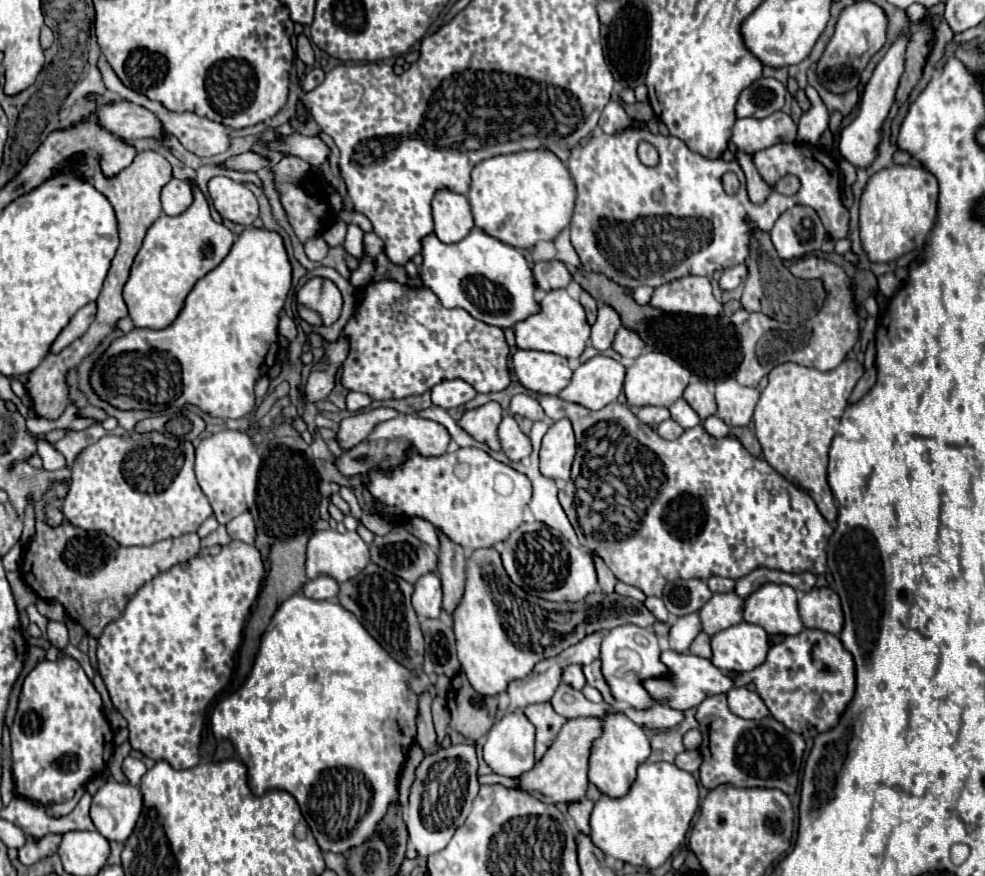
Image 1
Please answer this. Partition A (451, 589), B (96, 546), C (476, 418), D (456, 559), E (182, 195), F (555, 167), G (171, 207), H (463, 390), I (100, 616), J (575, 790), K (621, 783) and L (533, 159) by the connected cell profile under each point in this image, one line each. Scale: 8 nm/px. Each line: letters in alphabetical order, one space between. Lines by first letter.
A D
B I
C
E G
F L
H
J
K

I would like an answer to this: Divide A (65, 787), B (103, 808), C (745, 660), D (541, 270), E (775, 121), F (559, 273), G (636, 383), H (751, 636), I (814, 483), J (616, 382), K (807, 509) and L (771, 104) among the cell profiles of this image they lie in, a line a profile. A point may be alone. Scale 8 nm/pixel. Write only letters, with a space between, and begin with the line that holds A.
A
B
C H
D F
E
G
I
J
K
L

